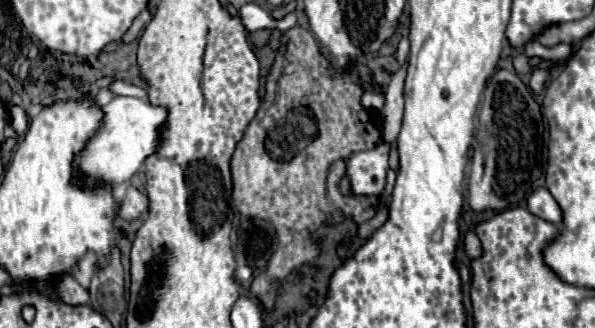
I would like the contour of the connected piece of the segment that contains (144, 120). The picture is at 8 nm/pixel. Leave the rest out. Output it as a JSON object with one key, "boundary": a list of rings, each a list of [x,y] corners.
{"boundary":[[[116,96],[110,104],[102,108],[104,124],[94,138],[86,144],[86,148],[76,156],[76,164],[86,182],[104,180],[110,186],[118,186],[124,180],[130,180],[138,168],[144,164],[156,148],[160,148],[162,128],[168,124],[168,108],[154,106],[142,98]]]}

